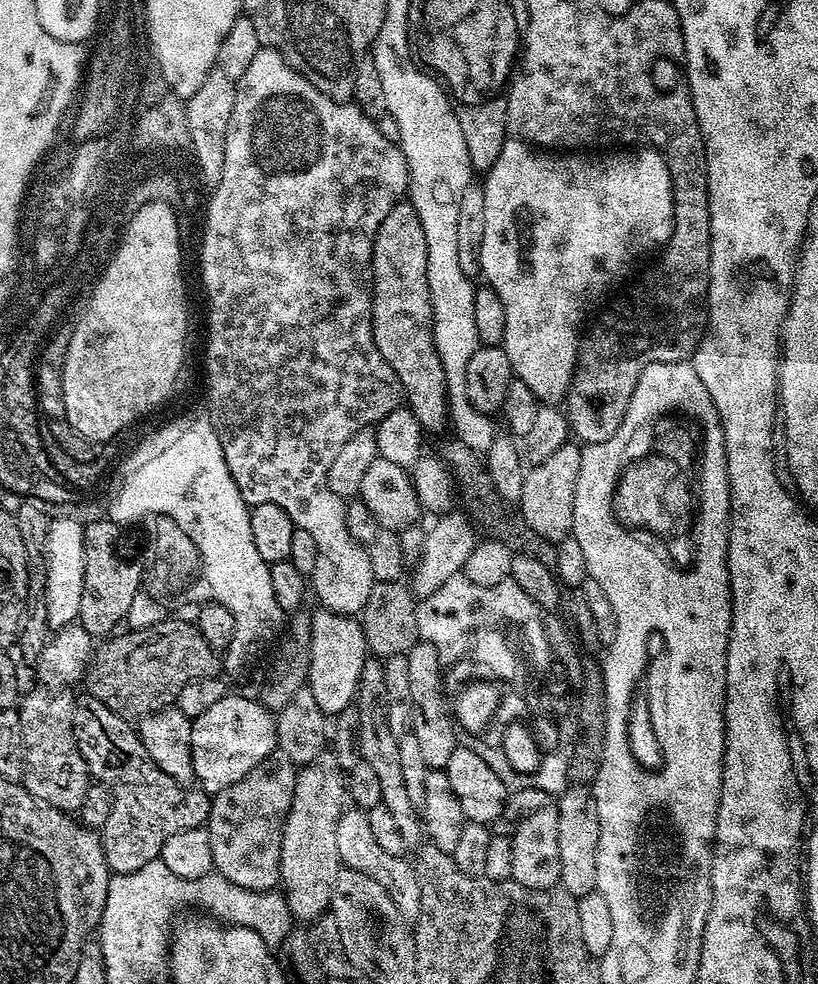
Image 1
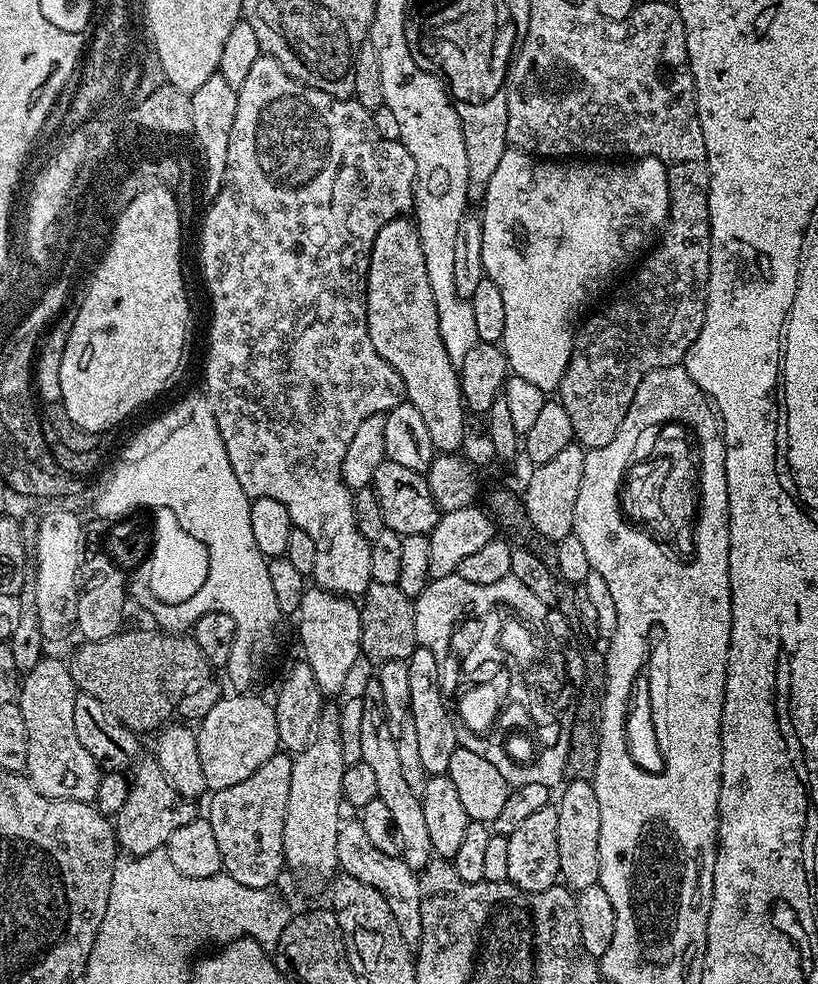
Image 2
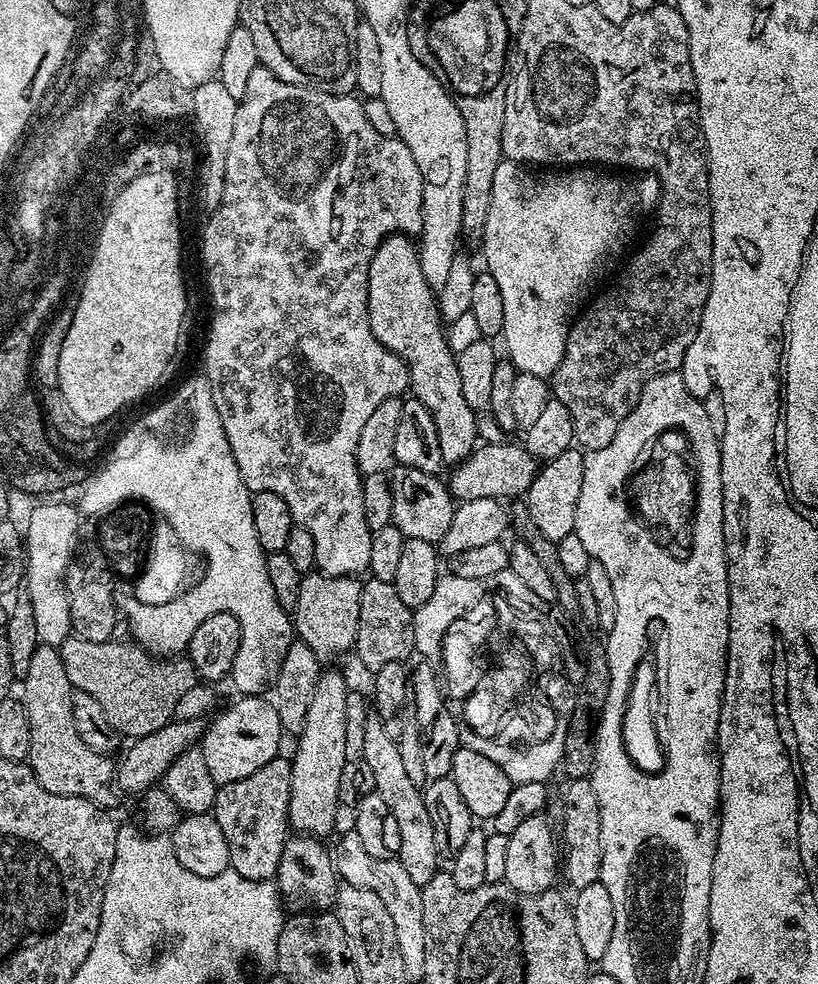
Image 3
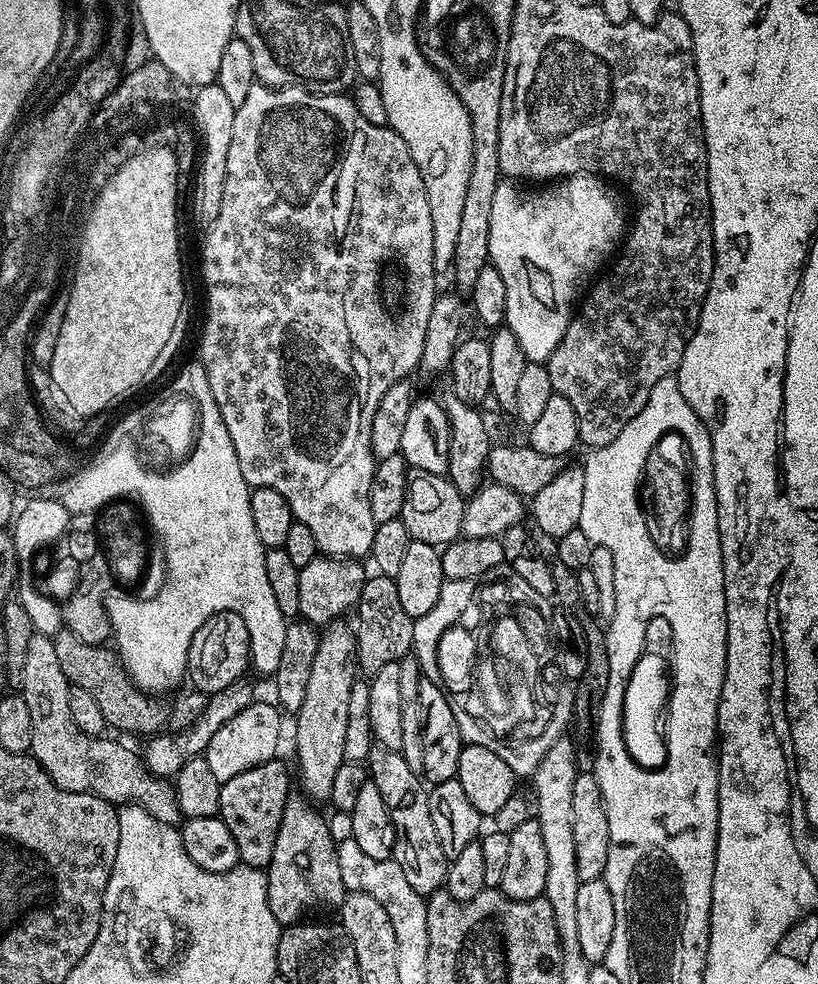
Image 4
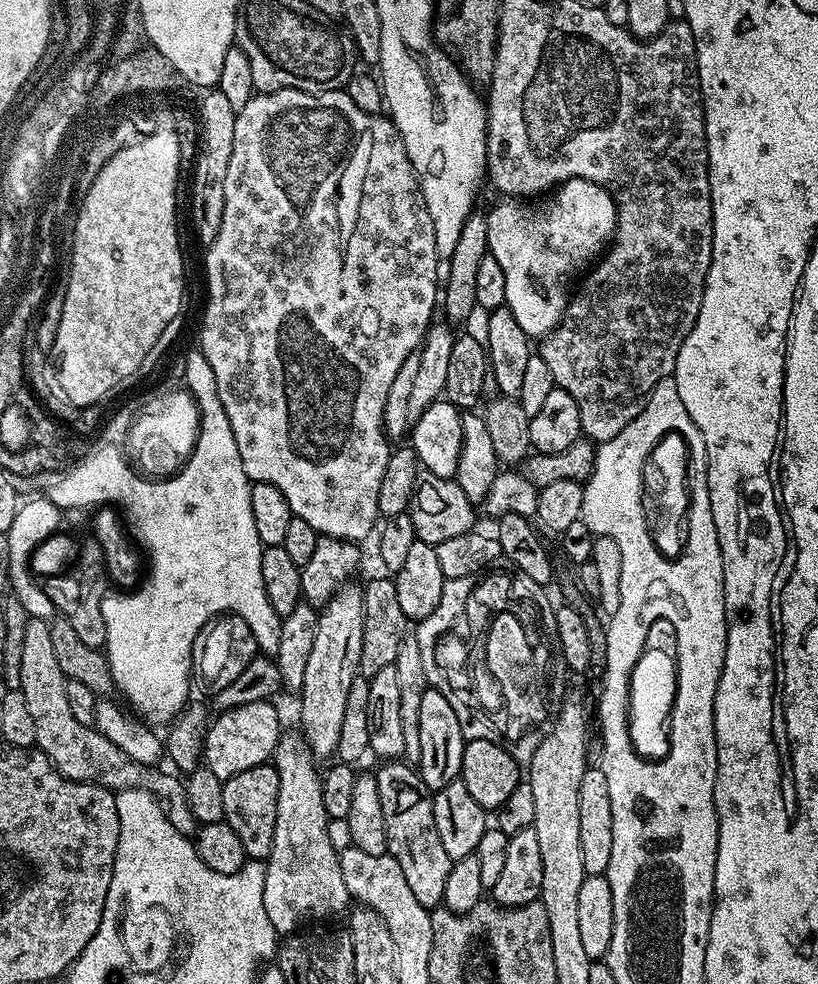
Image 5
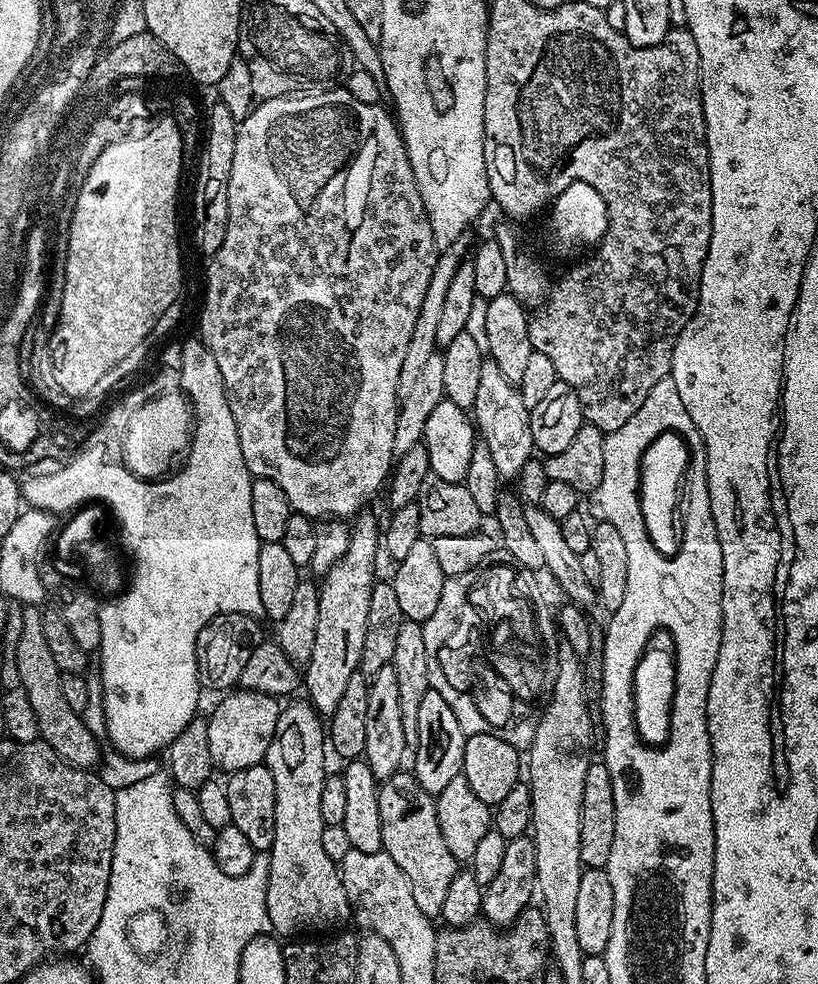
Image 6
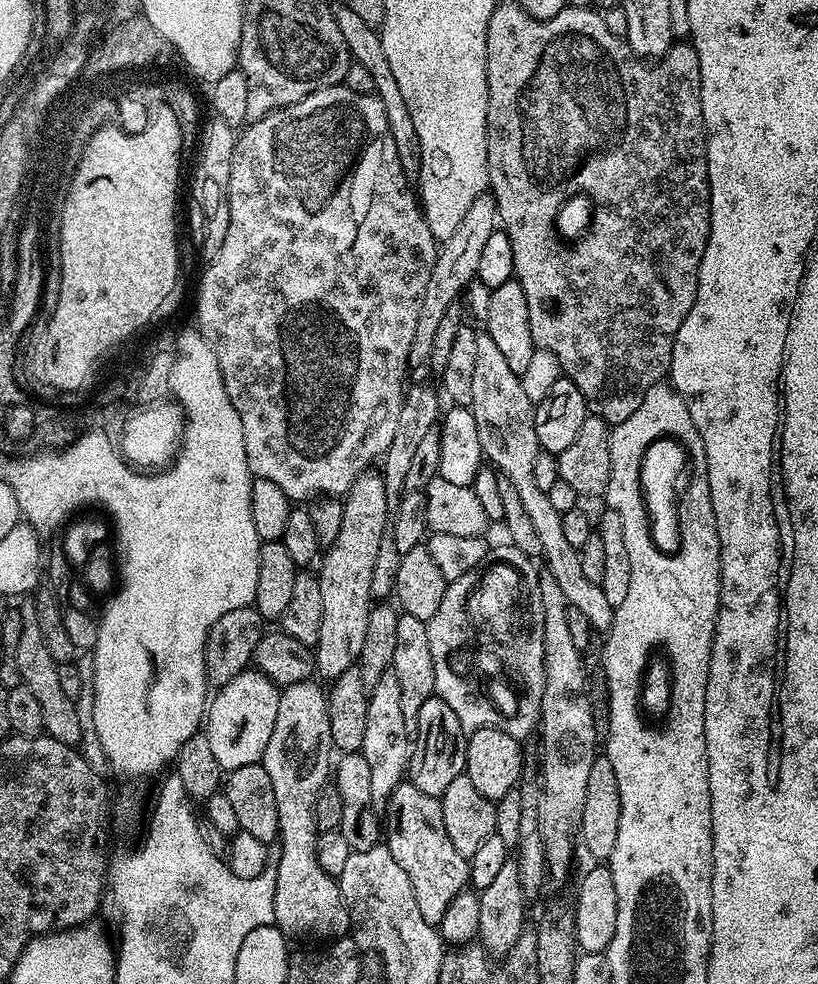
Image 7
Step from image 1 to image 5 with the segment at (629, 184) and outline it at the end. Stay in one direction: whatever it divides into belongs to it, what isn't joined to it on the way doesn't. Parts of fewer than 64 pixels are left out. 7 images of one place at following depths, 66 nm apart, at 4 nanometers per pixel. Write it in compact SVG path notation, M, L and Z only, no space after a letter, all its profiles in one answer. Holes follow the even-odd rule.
M567 180L551 194L545 195L535 202L525 202L520 198L504 198L501 201L501 204L494 205L492 209L487 209L486 212L488 218L488 250L491 256L498 258L498 266L502 266L502 274L506 274L506 298L504 302L510 310L510 314L514 314L518 326L522 326L522 330L530 338L543 338L560 325L560 319L563 318L564 311L568 308L570 293L573 291L574 285L601 259L606 245L611 241L616 231L616 203L605 188L589 180Z

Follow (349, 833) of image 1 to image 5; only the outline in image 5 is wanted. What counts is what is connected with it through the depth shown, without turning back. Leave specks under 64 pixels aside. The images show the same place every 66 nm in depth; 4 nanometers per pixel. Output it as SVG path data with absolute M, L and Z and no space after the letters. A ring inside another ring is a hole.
M351 847L340 853L340 865L349 897L384 919L386 930L390 930L396 943L397 953L401 957L427 962L432 949L432 912L414 898L410 885L406 883L406 874L402 874L402 866L398 866L395 858L390 854L366 854L366 850Z

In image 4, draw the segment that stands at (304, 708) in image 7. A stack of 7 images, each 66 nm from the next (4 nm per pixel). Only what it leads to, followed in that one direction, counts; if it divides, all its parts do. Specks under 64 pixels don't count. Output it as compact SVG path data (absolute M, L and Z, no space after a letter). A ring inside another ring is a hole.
M289 795L282 814L282 822L278 826L274 854L266 869L270 914L274 914L274 918L282 926L301 923L305 918L315 917L312 916L315 912L335 913L346 895L342 882L342 870L338 870L338 854L336 853L338 842L330 834L327 819L323 815L320 817L311 807L315 808L303 795Z

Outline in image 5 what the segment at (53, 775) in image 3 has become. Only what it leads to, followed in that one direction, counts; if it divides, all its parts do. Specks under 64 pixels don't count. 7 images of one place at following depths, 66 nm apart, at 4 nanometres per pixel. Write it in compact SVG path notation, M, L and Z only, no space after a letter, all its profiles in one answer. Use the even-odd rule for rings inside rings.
M29 618L26 622L26 634L22 638L22 682L18 689L26 698L26 706L30 715L34 717L35 747L47 754L50 762L67 780L77 780L83 784L101 784L103 788L119 790L122 788L144 788L154 794L157 802L167 811L170 822L182 835L192 838L198 831L198 821L192 805L188 802L188 795L184 789L185 781L171 771L159 772L156 768L147 768L136 760L128 760L123 747L110 742L102 733L97 732L91 724L78 722L70 711L70 701L66 699L66 677L62 674L62 666L58 666L58 657L54 654L54 645L50 643L50 623L47 620Z

